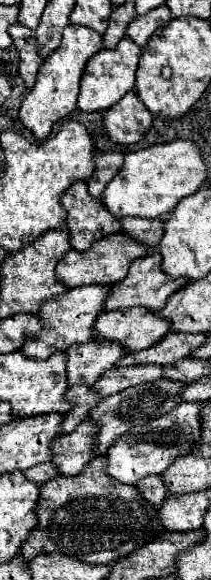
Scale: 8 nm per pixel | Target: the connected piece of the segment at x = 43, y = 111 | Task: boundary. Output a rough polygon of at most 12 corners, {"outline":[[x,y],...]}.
{"outline":[[71,23],[43,61],[19,119],[37,139],[77,109],[103,37]]}

